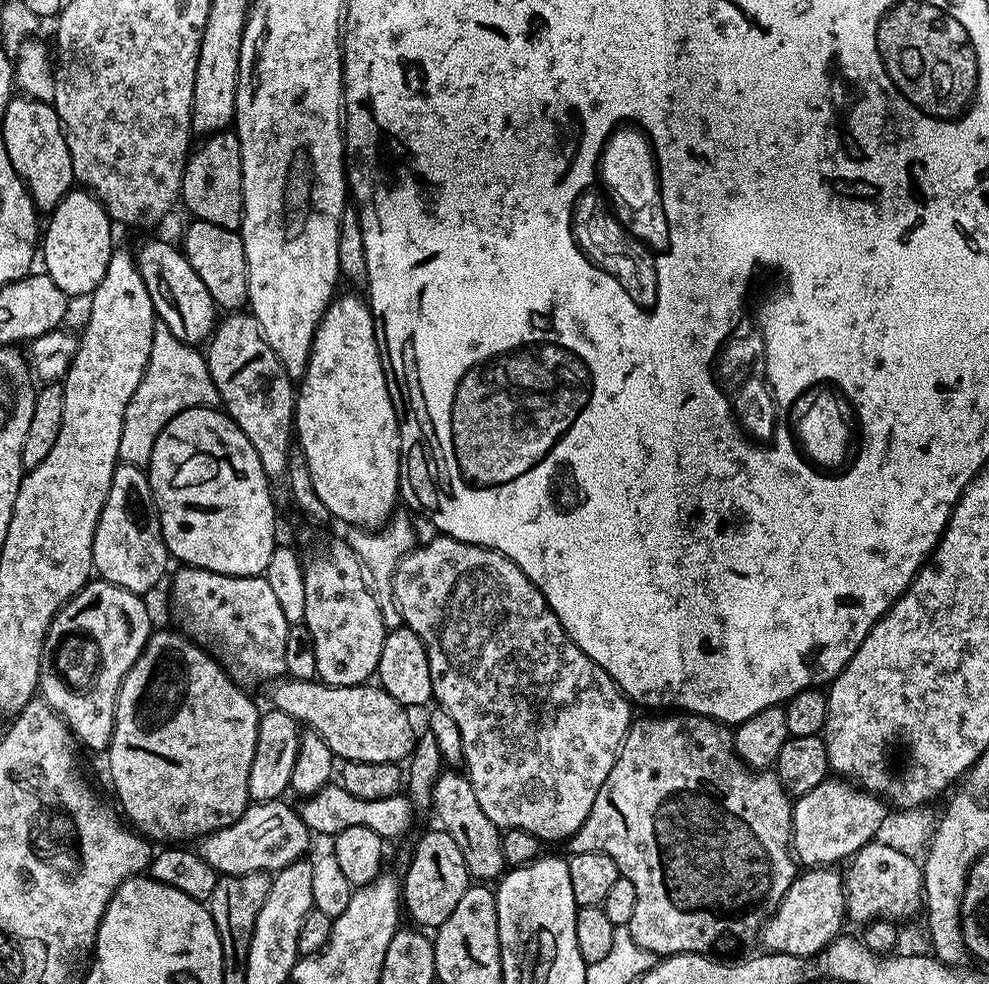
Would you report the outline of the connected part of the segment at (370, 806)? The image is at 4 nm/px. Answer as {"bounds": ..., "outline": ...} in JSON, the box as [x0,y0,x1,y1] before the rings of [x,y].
{"bounds":[298,782,414,842],"outline":[[[333,782],[315,792],[313,796],[307,797],[301,804],[304,805],[299,805],[298,811],[309,833],[316,835],[317,832],[318,835],[328,838],[335,838],[342,830],[350,830],[350,826],[366,826],[374,830],[374,834],[384,837],[385,841],[392,842],[395,836],[400,836],[412,828],[414,809],[412,801],[404,794],[377,800],[354,798],[354,794],[341,788],[339,783]]]}

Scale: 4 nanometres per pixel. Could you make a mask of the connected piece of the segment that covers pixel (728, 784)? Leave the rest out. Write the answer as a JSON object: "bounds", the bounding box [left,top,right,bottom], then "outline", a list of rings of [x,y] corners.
{"bounds":[570,714,798,958],"outline":[[[648,714],[645,715],[648,716],[645,720],[633,719],[626,738],[620,744],[620,753],[614,762],[614,770],[606,774],[606,782],[602,782],[602,790],[598,790],[598,798],[594,798],[594,806],[590,806],[586,822],[582,822],[579,830],[570,837],[571,851],[601,852],[614,858],[621,877],[630,881],[638,893],[638,902],[634,902],[634,918],[630,918],[628,930],[638,946],[652,952],[657,958],[683,952],[708,954],[716,950],[712,948],[724,948],[727,944],[744,944],[752,939],[755,941],[798,875],[798,861],[792,851],[793,797],[785,792],[775,771],[753,770],[740,759],[729,725],[721,724],[719,720],[712,720],[708,716],[660,715],[664,714]]]}

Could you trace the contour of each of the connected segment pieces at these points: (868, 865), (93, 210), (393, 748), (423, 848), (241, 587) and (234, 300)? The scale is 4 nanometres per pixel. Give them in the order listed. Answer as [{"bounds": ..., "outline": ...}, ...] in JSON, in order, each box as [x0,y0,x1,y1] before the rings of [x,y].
[{"bounds":[843,842,924,922],"outline":[[[873,842],[858,849],[848,866],[843,879],[847,893],[847,915],[851,919],[853,916],[863,922],[900,922],[903,916],[912,916],[916,911],[921,911],[924,873],[913,857]]]},{"bounds":[42,191,114,298],"outline":[[[83,191],[83,196],[69,194],[59,206],[50,213],[52,221],[46,224],[42,232],[43,271],[51,276],[58,290],[67,292],[69,297],[76,298],[83,294],[91,294],[102,282],[106,274],[106,266],[110,255],[108,248],[108,227],[113,227],[114,221],[103,206],[94,202],[89,191]]]},{"bounds":[271,678,414,762],"outline":[[[280,678],[271,685],[271,707],[290,714],[305,729],[316,732],[330,746],[333,757],[347,762],[407,761],[412,754],[414,731],[409,709],[399,704],[386,690],[371,683],[354,686],[334,686],[319,679],[293,680]]]},{"bounds":[402,830,470,930],"outline":[[[443,830],[428,832],[416,844],[412,861],[402,875],[402,908],[412,918],[411,923],[424,930],[435,930],[450,918],[454,906],[458,906],[462,894],[470,887],[466,858],[458,850],[458,842]]]},{"bounds":[172,566,289,682],"outline":[[[187,566],[177,569],[172,580],[172,604],[188,616],[187,631],[201,641],[216,639],[250,675],[260,680],[272,682],[283,677],[289,625],[267,578],[262,574],[231,576]]]},{"bounds":[184,219,250,313],"outline":[[[193,219],[191,223],[184,232],[184,257],[190,262],[190,266],[194,266],[194,274],[202,278],[202,286],[210,290],[210,298],[214,298],[217,309],[225,313],[241,311],[248,303],[250,286],[243,238],[239,231],[214,226],[214,222]]]}]

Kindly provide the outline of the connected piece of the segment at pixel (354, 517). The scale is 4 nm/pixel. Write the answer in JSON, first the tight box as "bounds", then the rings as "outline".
{"bounds":[294,296,402,530],"outline":[[[356,296],[333,299],[320,320],[310,350],[310,362],[295,393],[294,436],[299,451],[306,454],[318,498],[322,498],[329,517],[337,516],[348,526],[365,530],[375,530],[392,519],[398,508],[396,500],[400,496],[402,471],[400,420],[380,361],[376,330],[372,310],[361,297],[360,300]]]}

